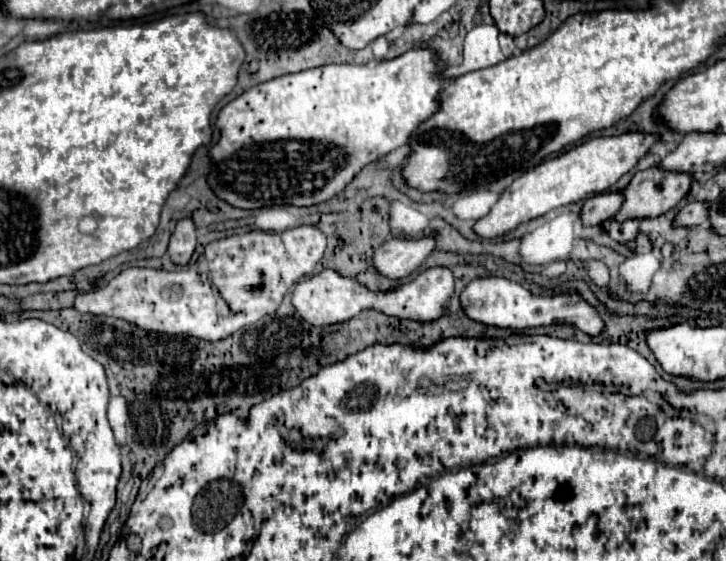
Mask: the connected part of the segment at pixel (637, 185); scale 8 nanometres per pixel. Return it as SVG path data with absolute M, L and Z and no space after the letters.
M650 167L644 171L638 171L632 181L628 183L626 191L626 203L622 205L622 211L618 211L616 219L618 221L626 221L632 217L644 219L644 217L658 217L662 213L666 213L668 209L676 207L680 203L680 199L684 199L692 187L694 177L690 173L682 173L682 171L664 171L660 167Z

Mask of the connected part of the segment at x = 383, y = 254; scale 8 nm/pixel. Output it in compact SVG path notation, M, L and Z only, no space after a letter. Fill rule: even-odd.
M434 235L420 239L392 237L374 251L374 267L378 267L378 271L390 279L400 279L416 271L434 249Z

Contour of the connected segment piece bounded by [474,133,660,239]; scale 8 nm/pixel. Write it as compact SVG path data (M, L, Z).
M622 133L614 137L594 137L578 147L572 147L570 151L556 155L552 159L542 161L534 169L526 171L522 177L518 177L498 199L498 203L492 207L492 211L478 219L474 225L474 231L482 237L494 239L500 237L512 229L516 229L520 223L526 223L530 219L536 219L556 207L586 199L590 195L604 193L610 189L624 173L632 171L636 163L650 151L654 143L660 141L660 135L656 133Z

